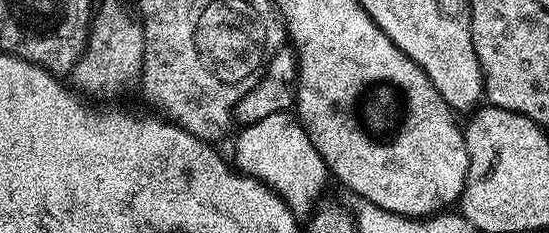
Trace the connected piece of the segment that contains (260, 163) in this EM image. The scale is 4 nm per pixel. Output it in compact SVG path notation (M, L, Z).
M287 111L274 113L271 117L262 117L262 121L247 124L241 131L244 132L236 139L236 160L234 159L236 170L241 175L252 175L255 179L266 184L270 190L277 191L286 201L288 208L298 217L307 216L317 206L318 200L316 198L323 193L328 179L330 183L330 172L324 159L318 153L318 149L314 149L314 145L310 141L307 131L300 124L299 118Z

